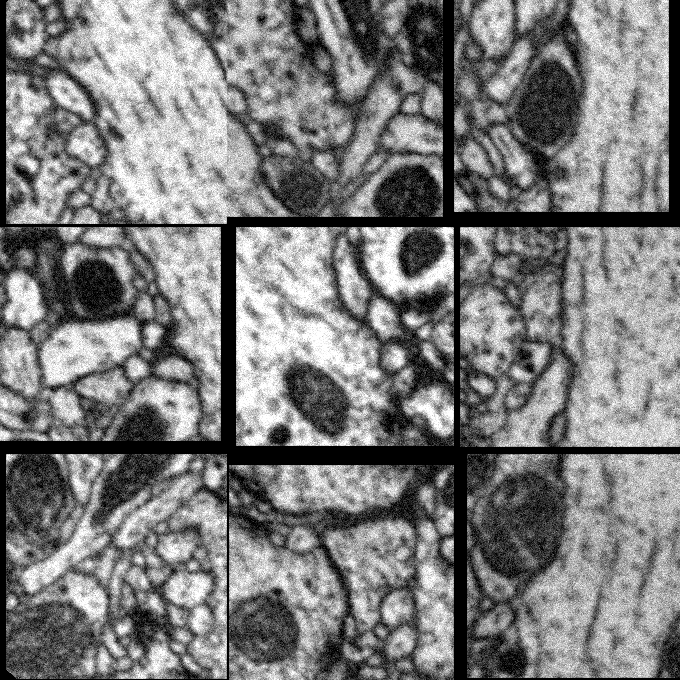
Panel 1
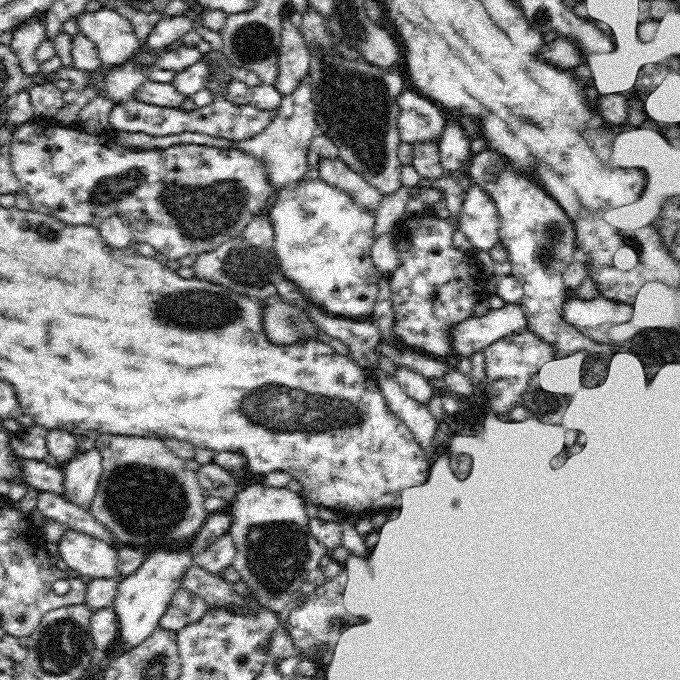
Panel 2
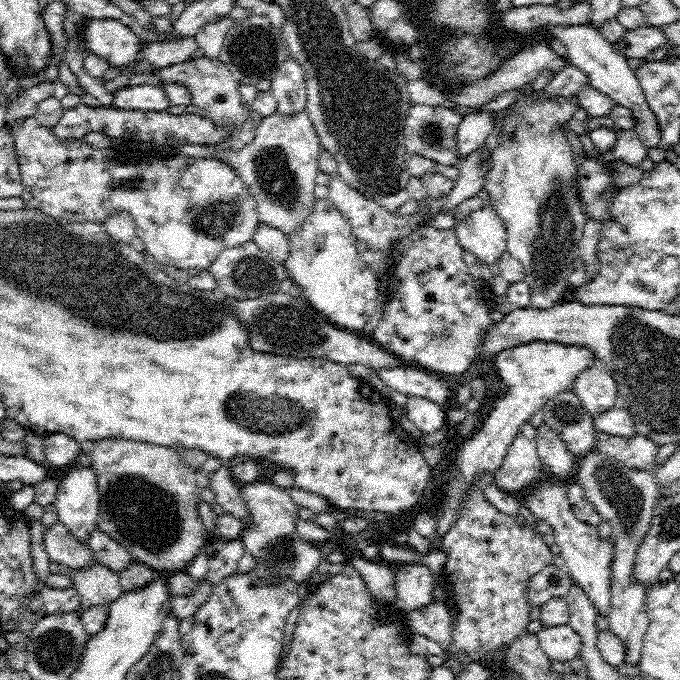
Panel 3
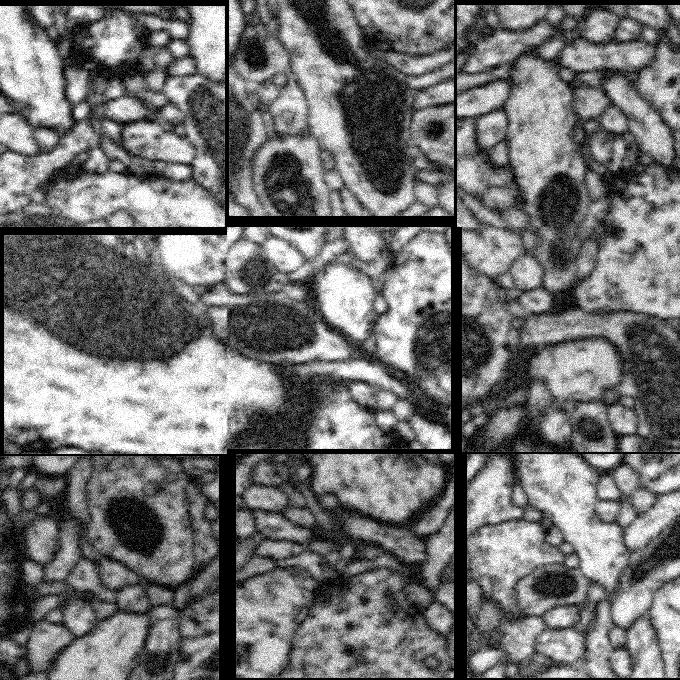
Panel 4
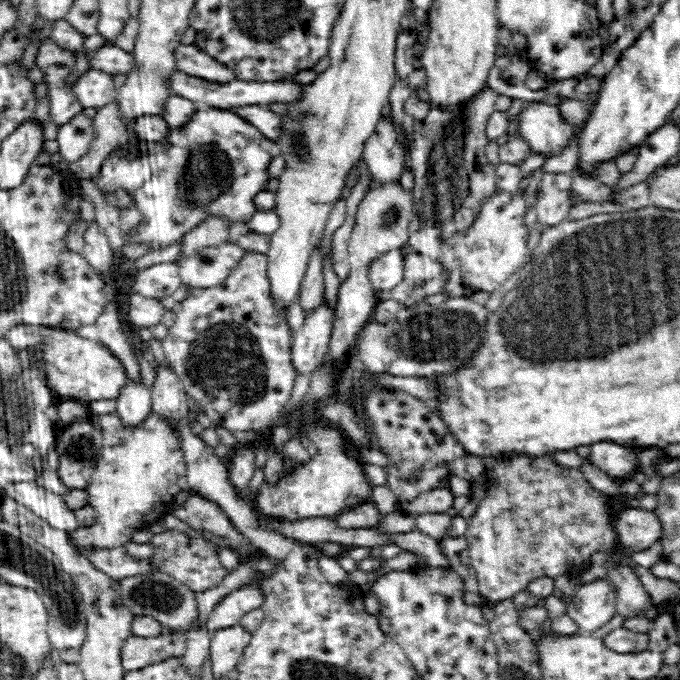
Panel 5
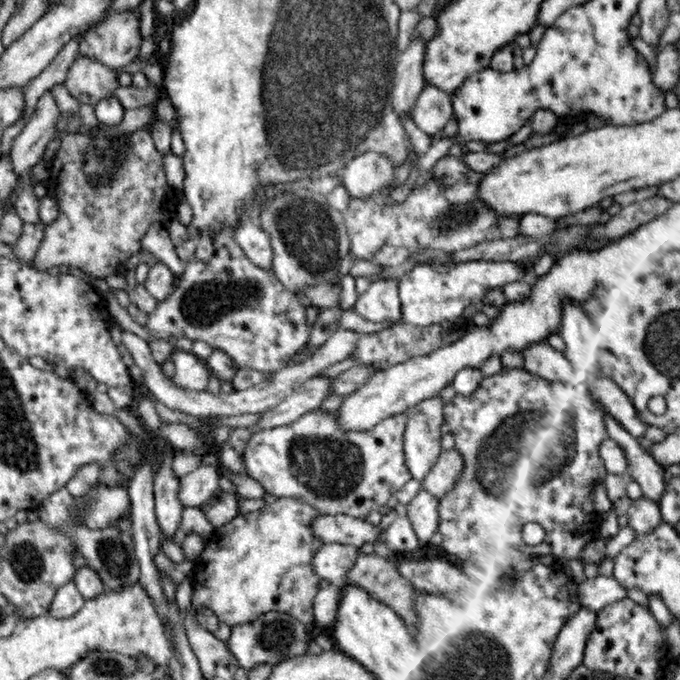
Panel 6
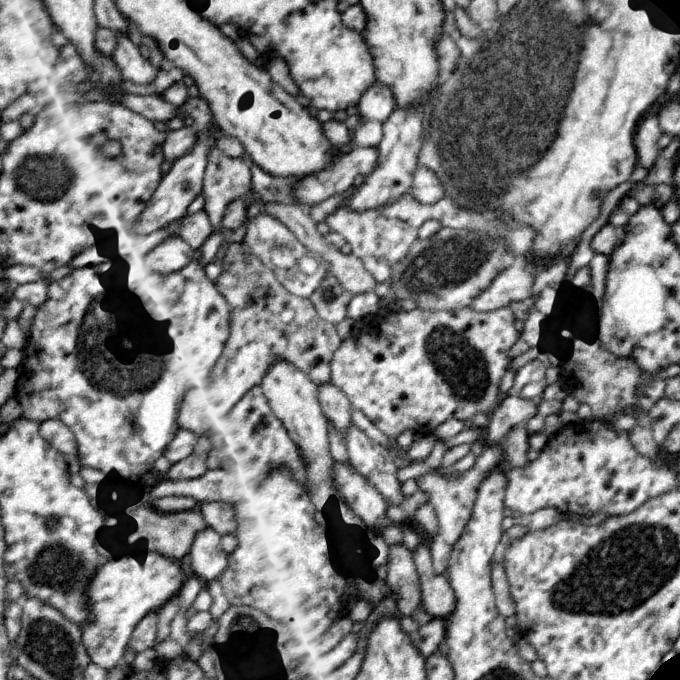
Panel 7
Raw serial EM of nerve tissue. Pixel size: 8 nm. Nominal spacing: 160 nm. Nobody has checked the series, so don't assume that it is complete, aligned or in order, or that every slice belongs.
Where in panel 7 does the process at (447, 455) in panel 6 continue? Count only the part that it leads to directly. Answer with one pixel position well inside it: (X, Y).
(197, 416)

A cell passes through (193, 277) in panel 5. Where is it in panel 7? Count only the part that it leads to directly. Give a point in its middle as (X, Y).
(268, 322)

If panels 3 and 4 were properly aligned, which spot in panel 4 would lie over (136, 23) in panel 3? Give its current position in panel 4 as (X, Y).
(134, 29)

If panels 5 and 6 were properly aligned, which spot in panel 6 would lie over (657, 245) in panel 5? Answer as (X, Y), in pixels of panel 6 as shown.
(364, 14)

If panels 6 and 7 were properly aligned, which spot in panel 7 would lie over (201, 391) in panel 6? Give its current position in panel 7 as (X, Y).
(434, 454)

